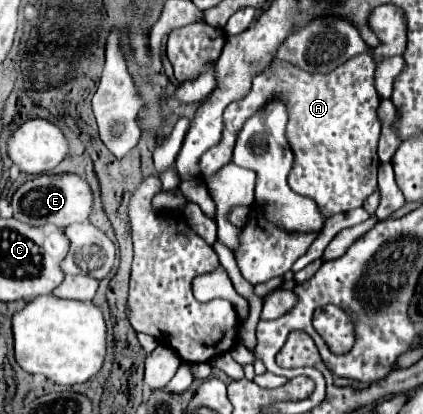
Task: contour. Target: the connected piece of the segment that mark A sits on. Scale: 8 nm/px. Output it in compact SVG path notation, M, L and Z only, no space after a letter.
M369 54L351 58L329 74L311 74L291 64L275 64L265 74L252 80L249 93L225 108L221 142L211 146L199 158L199 180L215 174L219 166L231 160L235 140L243 124L269 100L279 100L287 106L289 126L287 142L295 154L295 170L291 170L287 184L293 192L311 198L323 218L363 206L365 198L377 188L377 140L381 122L377 118L379 94L373 84L375 60Z

